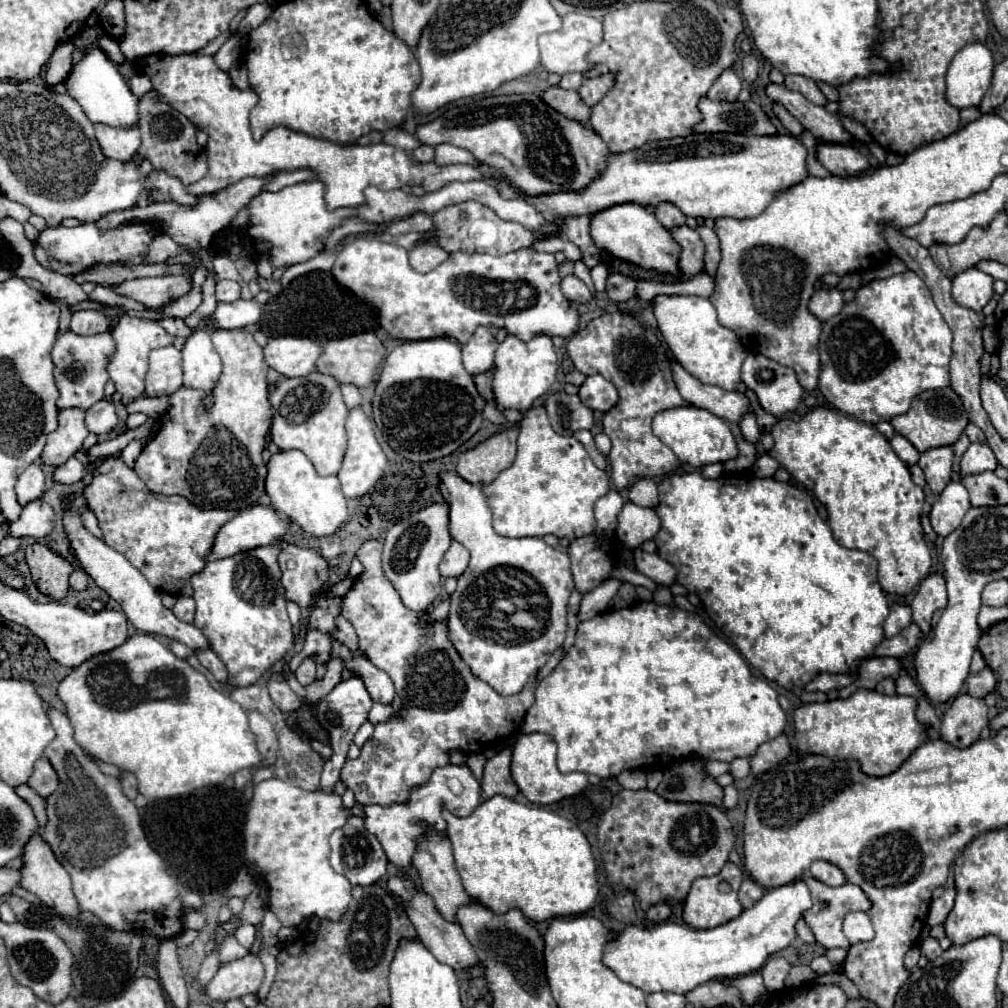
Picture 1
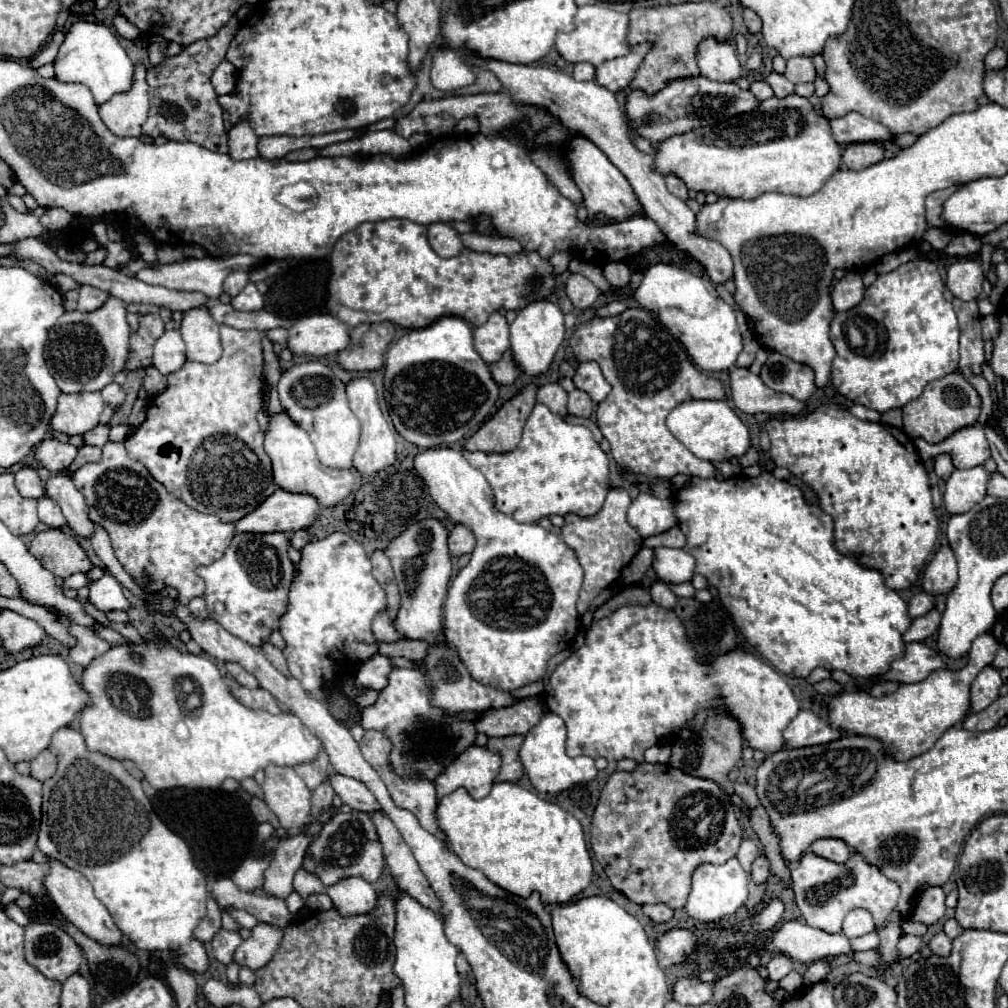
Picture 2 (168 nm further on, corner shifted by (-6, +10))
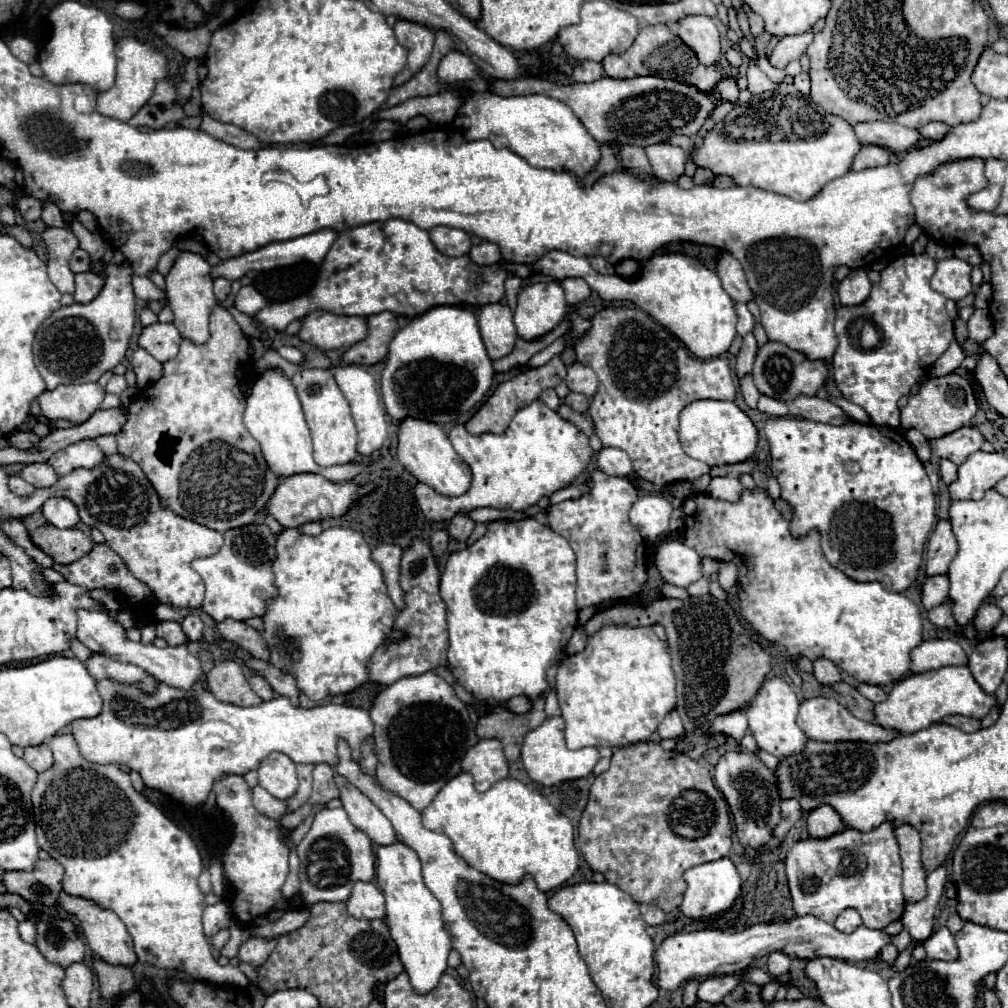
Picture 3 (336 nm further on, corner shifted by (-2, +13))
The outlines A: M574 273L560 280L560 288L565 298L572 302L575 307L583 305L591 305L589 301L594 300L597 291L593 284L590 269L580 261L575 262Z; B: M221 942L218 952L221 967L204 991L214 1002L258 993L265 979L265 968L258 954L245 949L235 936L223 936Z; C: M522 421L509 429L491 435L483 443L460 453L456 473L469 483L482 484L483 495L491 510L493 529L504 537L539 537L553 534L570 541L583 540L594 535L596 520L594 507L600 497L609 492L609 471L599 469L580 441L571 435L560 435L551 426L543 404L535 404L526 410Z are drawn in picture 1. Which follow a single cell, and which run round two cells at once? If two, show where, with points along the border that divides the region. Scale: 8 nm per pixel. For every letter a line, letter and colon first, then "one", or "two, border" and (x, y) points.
A: two, border (573, 274), (584, 284), (595, 296)
B: two, border (250, 952), (236, 958), (222, 964)
C: two, border (518, 425), (515, 458), (507, 468), (482, 484)

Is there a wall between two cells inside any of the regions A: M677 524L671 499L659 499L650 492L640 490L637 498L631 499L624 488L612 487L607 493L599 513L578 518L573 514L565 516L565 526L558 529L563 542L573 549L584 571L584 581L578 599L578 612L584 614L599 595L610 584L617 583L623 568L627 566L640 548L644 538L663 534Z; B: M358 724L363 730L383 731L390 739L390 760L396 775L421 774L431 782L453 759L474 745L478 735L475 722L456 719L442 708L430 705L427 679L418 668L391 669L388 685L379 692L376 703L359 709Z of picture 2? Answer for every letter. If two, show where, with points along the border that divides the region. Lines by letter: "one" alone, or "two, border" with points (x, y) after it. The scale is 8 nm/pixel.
A: two, border (632, 499), (625, 511), (626, 520), (643, 538)
B: one

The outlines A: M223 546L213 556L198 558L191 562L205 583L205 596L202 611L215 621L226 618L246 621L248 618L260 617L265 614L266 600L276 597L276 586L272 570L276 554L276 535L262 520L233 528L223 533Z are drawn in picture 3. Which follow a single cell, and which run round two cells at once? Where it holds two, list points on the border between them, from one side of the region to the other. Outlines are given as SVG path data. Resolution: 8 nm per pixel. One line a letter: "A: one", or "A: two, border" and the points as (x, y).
A: one

